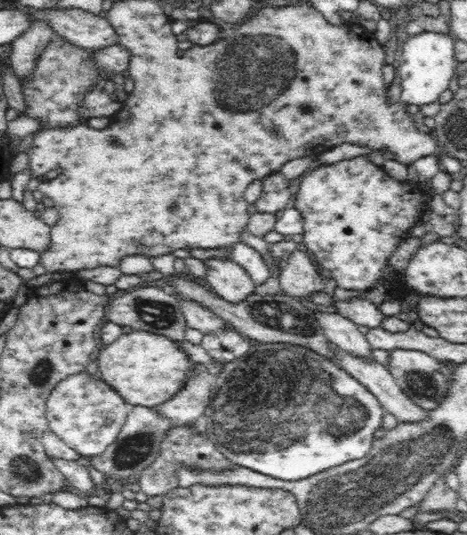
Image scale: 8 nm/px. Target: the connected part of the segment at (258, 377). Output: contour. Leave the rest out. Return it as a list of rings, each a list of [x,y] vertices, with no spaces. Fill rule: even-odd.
[[[252,343],[250,350],[244,356],[226,363],[221,371],[210,379],[212,398],[209,400],[210,414],[208,422],[204,427],[207,438],[217,445],[217,450],[235,466],[250,468],[262,475],[274,477],[280,480],[300,480],[310,476],[327,472],[330,468],[357,460],[370,453],[375,431],[382,426],[382,419],[386,411],[374,393],[370,393],[362,383],[358,382],[350,373],[342,367],[338,368],[336,363],[329,358],[314,352],[306,347],[291,345],[288,343]]]

